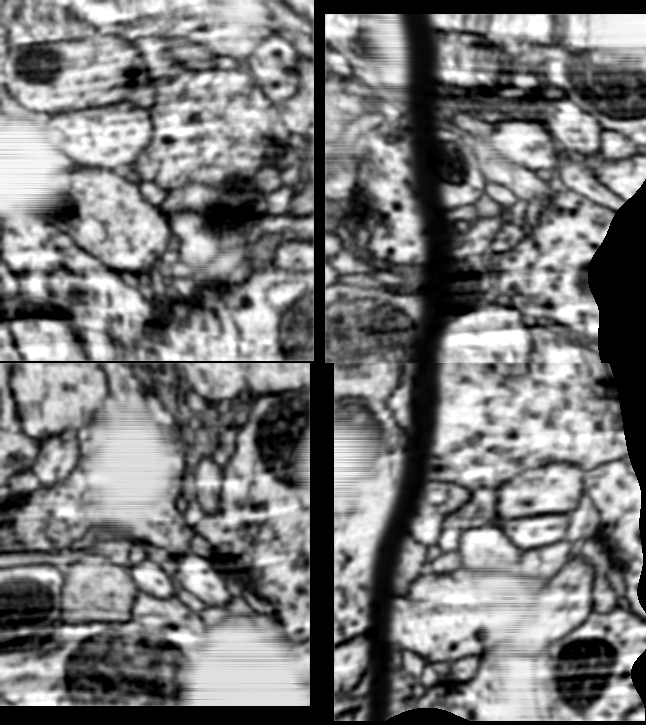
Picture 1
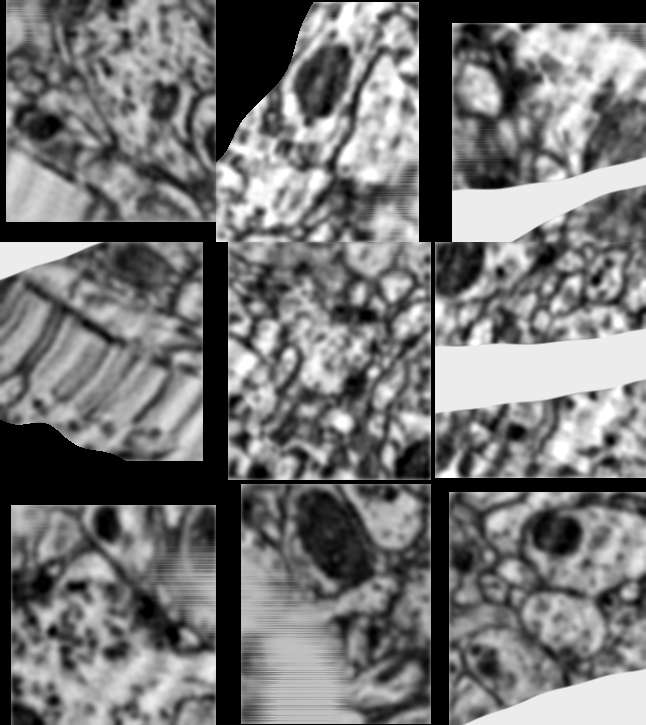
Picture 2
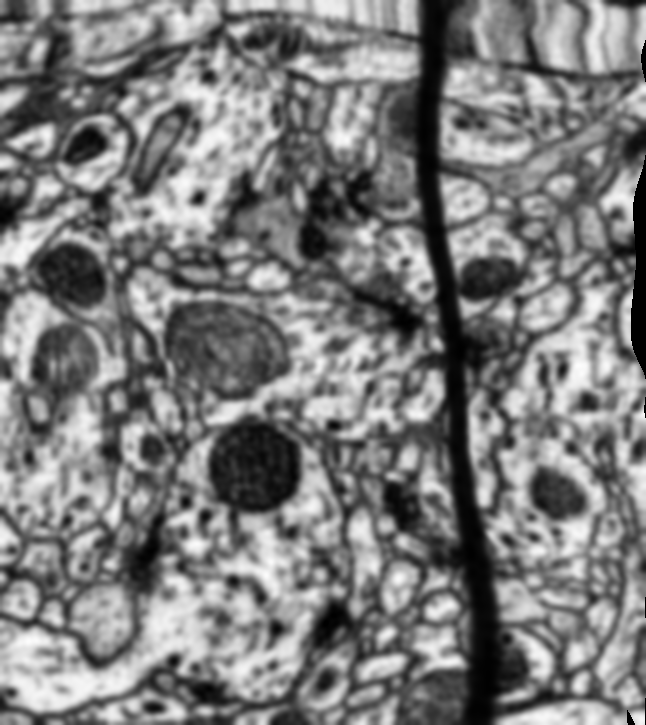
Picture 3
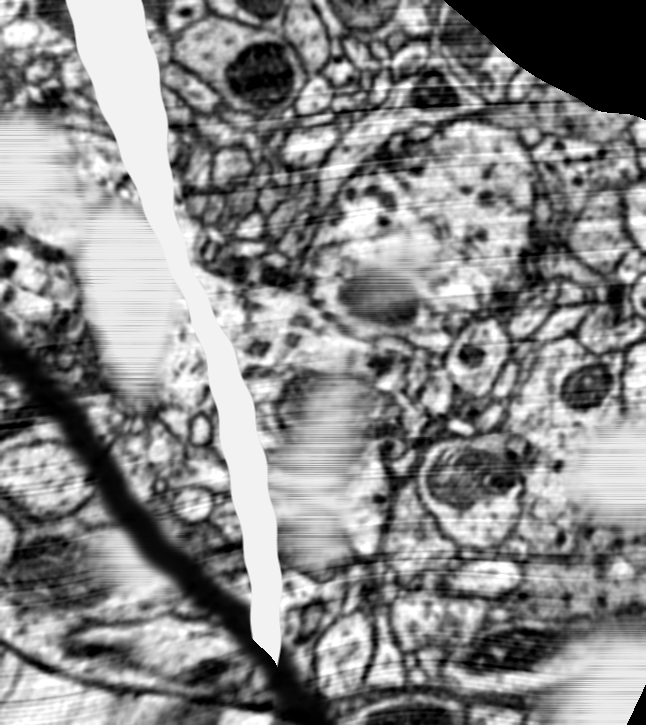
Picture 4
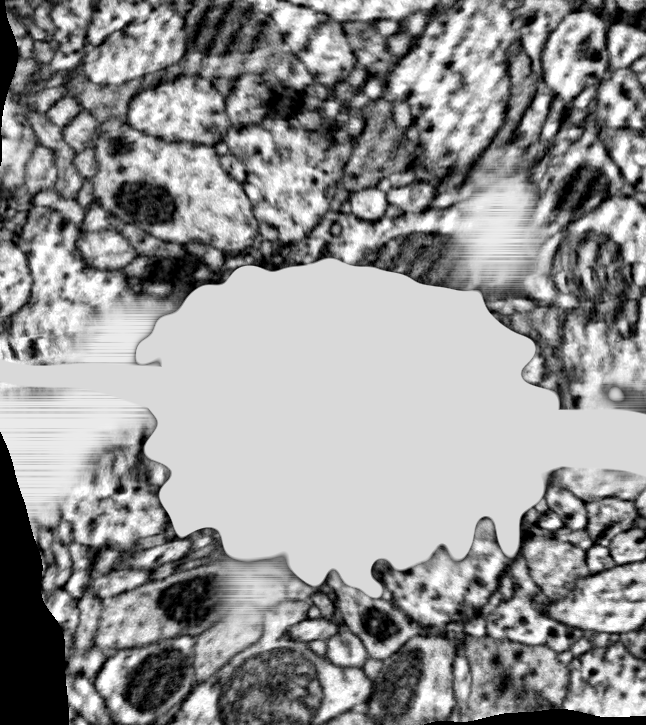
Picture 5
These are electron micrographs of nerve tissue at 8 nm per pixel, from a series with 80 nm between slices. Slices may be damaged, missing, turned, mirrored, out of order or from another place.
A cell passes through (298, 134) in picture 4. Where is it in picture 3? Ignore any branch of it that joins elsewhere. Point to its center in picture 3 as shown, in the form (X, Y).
(398, 585)

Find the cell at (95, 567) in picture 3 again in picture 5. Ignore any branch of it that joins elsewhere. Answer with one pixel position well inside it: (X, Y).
(564, 504)

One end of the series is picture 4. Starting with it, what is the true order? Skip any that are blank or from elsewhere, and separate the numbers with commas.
4, 5, 3, 2, 1

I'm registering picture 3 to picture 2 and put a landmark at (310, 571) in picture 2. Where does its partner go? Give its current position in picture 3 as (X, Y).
(85, 238)

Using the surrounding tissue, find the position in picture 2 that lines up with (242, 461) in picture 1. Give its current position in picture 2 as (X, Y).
(391, 438)

